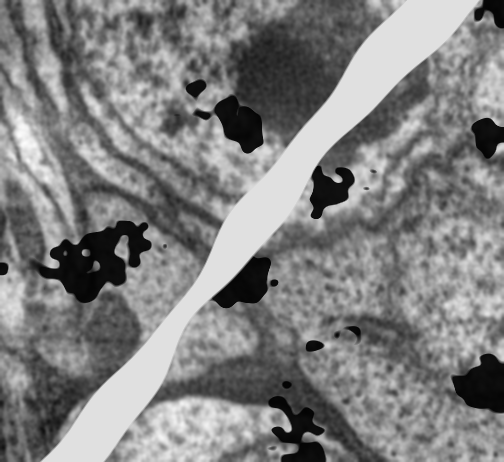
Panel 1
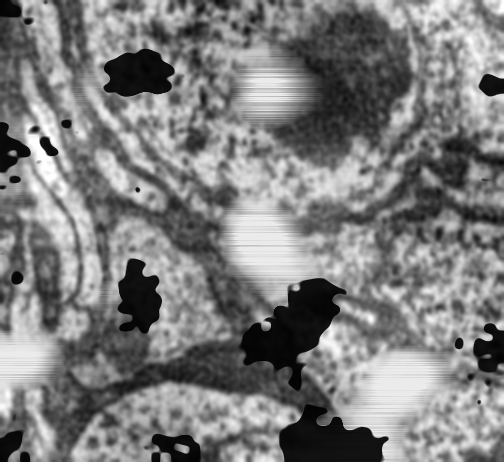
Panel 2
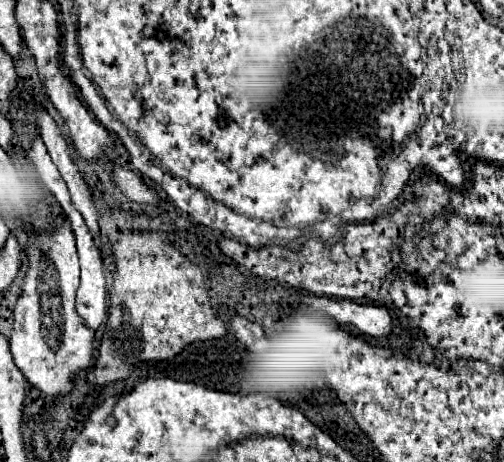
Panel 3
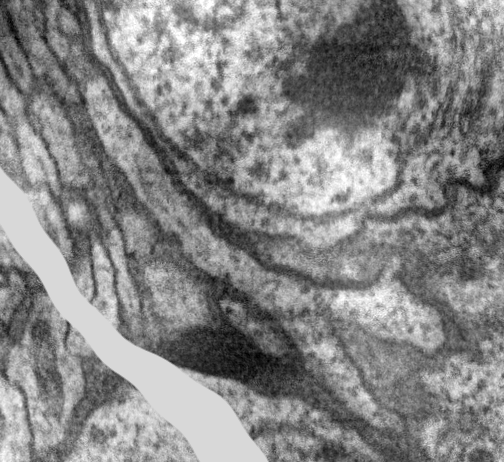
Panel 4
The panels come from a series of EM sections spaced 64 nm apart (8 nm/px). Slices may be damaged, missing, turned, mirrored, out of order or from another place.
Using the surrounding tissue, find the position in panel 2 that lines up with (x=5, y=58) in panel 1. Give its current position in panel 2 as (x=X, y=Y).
(x=15, y=67)

